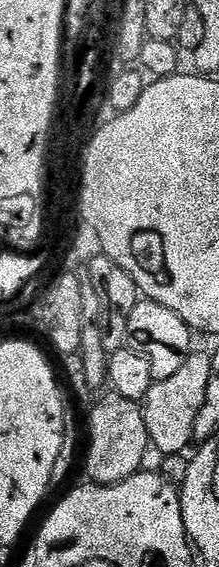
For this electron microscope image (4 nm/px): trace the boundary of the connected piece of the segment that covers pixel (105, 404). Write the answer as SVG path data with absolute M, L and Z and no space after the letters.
M108 396L89 414L89 451L85 454L88 481L99 486L110 486L127 480L142 469L145 453L150 453L147 424L142 407L126 398Z

